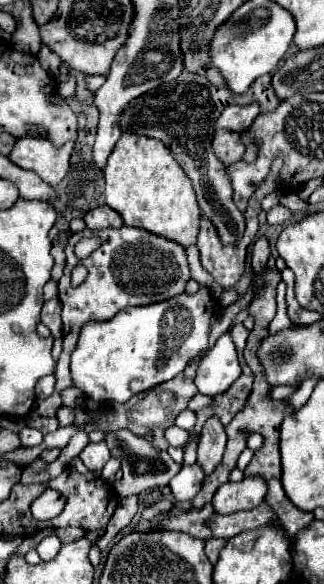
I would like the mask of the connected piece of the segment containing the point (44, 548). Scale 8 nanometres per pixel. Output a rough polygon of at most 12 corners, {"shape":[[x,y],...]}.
{"shape":[[56,533],[48,535],[38,545],[42,561],[58,555],[62,543]]}

